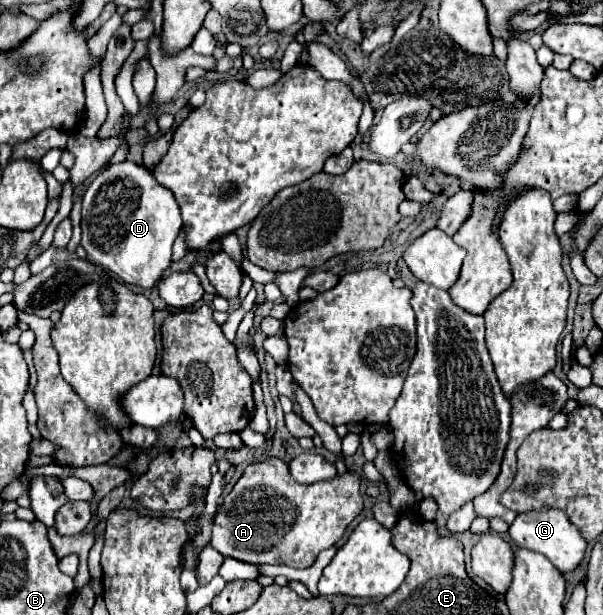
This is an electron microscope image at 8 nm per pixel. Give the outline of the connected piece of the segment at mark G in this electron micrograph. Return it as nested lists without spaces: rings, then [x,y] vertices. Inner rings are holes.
[[[546,508],[546,510],[532,510],[522,512],[516,516],[516,520],[510,524],[510,536],[516,542],[516,546],[524,546],[532,552],[544,554],[560,572],[576,570],[586,554],[586,540],[580,534],[580,530],[568,520],[566,512],[560,508]]]

